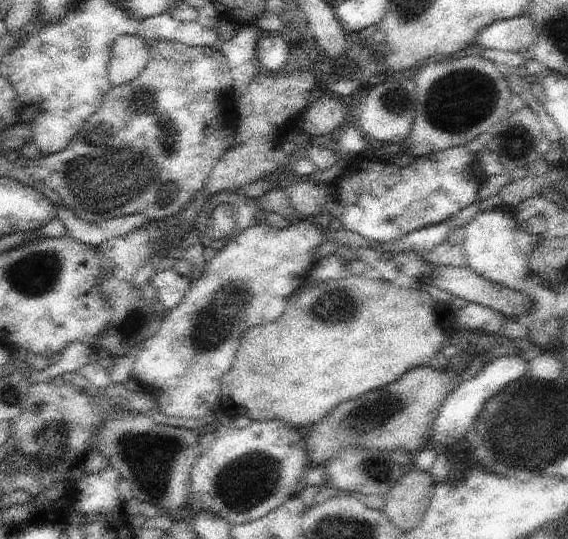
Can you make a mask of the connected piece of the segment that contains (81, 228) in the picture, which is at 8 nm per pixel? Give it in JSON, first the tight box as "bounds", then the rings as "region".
{"bounds":[54,201,149,247],"region":[[[62,201],[54,204],[59,219],[64,223],[66,231],[76,241],[82,241],[86,245],[97,247],[108,239],[120,237],[134,231],[136,227],[148,223],[149,219],[142,215],[132,214],[120,216],[111,220],[100,220],[99,222],[80,219],[72,209],[64,206]]]}

